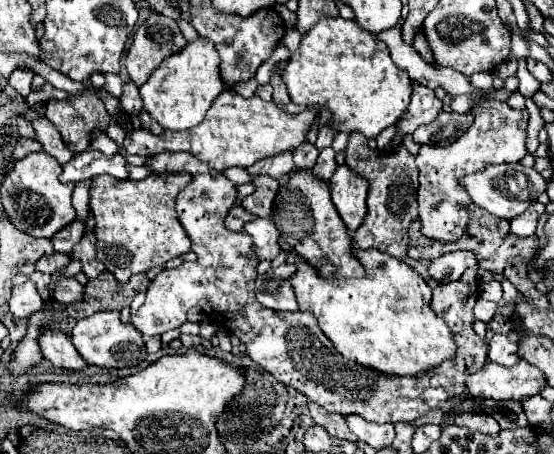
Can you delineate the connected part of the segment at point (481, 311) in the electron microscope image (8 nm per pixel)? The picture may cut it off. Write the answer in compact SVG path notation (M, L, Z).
M478 300L478 302L476 302L476 308L474 308L474 316L476 316L478 320L488 322L488 320L492 320L492 316L496 314L496 310L498 310L498 304L496 304L496 302Z

